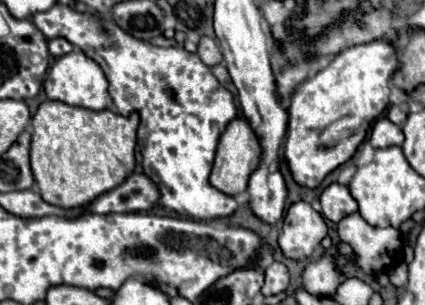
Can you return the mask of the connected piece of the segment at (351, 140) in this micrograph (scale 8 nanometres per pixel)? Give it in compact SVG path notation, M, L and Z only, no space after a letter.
M374 40L342 50L324 70L296 90L288 108L290 122L284 158L298 184L316 188L326 174L352 158L366 138L366 128L388 108L390 80L398 68L400 60L392 42Z

